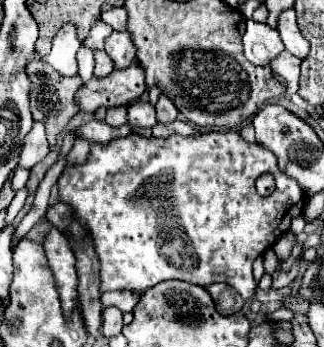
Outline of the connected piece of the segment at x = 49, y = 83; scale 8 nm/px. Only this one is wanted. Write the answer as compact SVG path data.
M30 59L26 71L28 71L30 79L32 79L32 89L30 89L32 91L30 93L32 115L34 115L36 121L40 121L46 127L46 137L48 137L50 149L54 149L58 135L62 135L66 125L70 123L70 119L80 113L76 93L82 87L82 79L80 77L62 77L50 65L46 65L46 63L38 61L38 59Z

